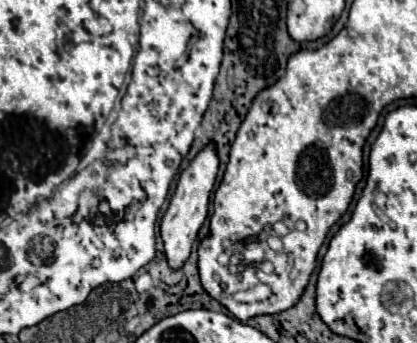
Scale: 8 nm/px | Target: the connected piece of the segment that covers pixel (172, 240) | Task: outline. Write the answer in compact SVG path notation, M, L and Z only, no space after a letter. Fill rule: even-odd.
M208 144L192 162L190 166L180 174L178 186L170 198L170 206L160 222L160 236L164 242L164 254L168 260L168 266L178 270L184 266L192 252L192 244L198 236L200 226L204 224L208 216L208 202L210 202L210 192L216 182L216 172L218 172L218 156L214 150L214 144Z

